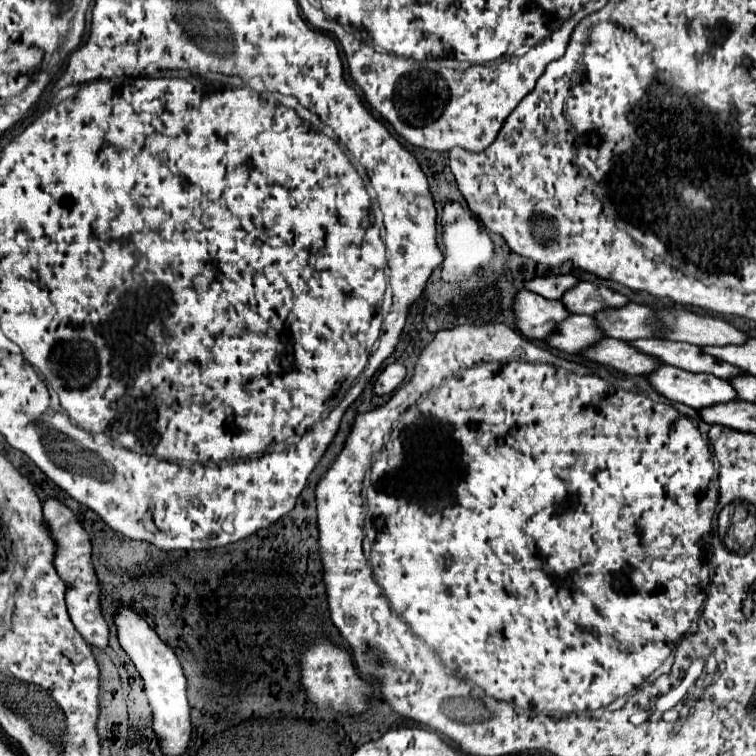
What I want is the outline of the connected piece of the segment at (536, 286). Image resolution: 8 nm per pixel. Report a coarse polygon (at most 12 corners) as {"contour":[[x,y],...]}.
{"contour":[[574,275],[536,277],[526,289],[544,299],[562,299],[578,279]]}

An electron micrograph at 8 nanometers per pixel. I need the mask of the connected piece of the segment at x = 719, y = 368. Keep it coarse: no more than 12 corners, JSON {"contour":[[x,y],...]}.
{"contour":[[670,339],[632,345],[666,365],[734,379],[738,367],[702,355],[698,345]]}

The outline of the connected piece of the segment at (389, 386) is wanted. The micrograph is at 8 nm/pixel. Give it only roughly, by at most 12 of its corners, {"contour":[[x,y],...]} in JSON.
{"contour":[[402,363],[384,367],[374,383],[376,395],[392,393],[406,377]]}

